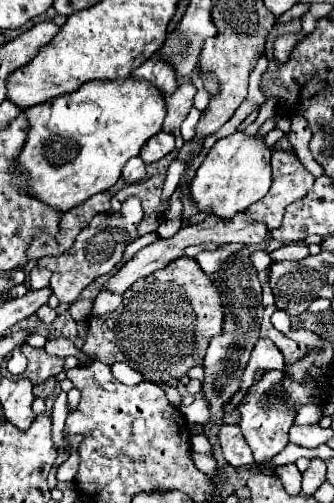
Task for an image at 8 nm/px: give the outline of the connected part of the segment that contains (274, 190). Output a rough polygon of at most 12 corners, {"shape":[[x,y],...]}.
{"shape":[[272,154],[272,186],[246,210],[268,230],[302,200],[314,176],[294,154]]}

